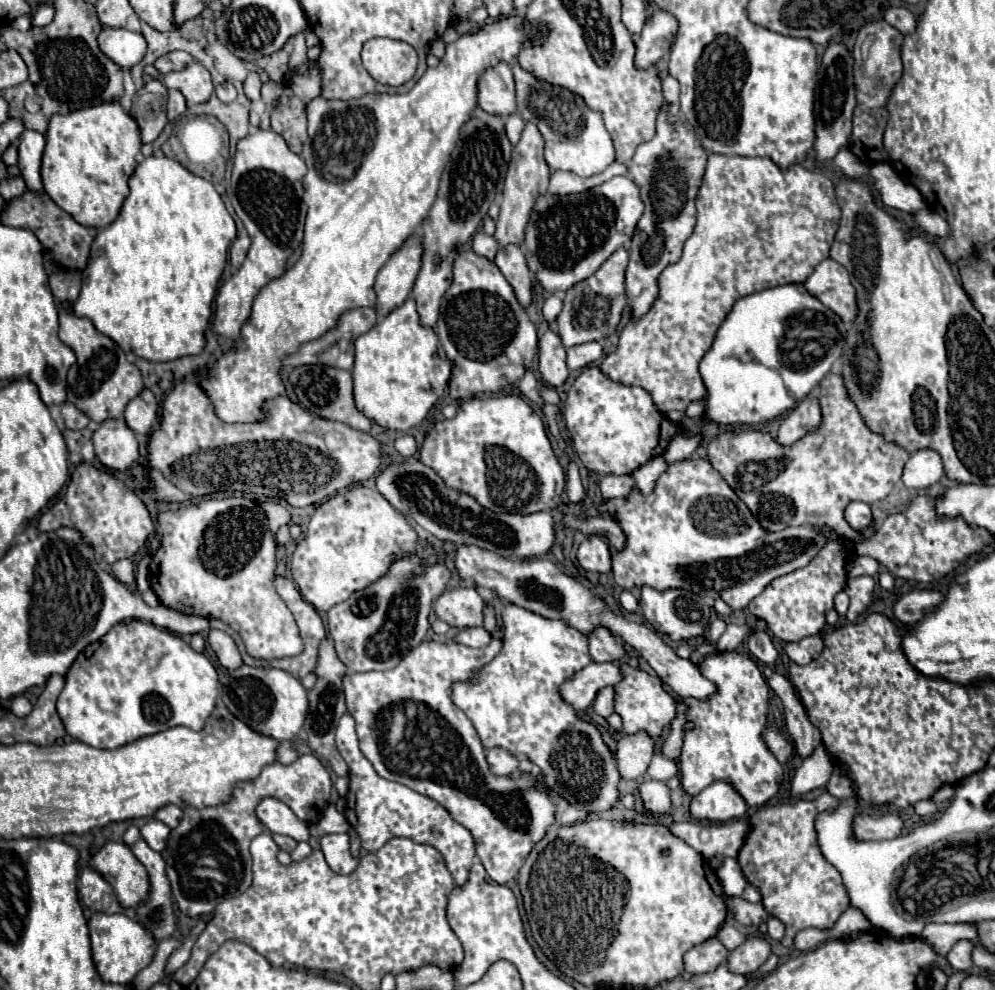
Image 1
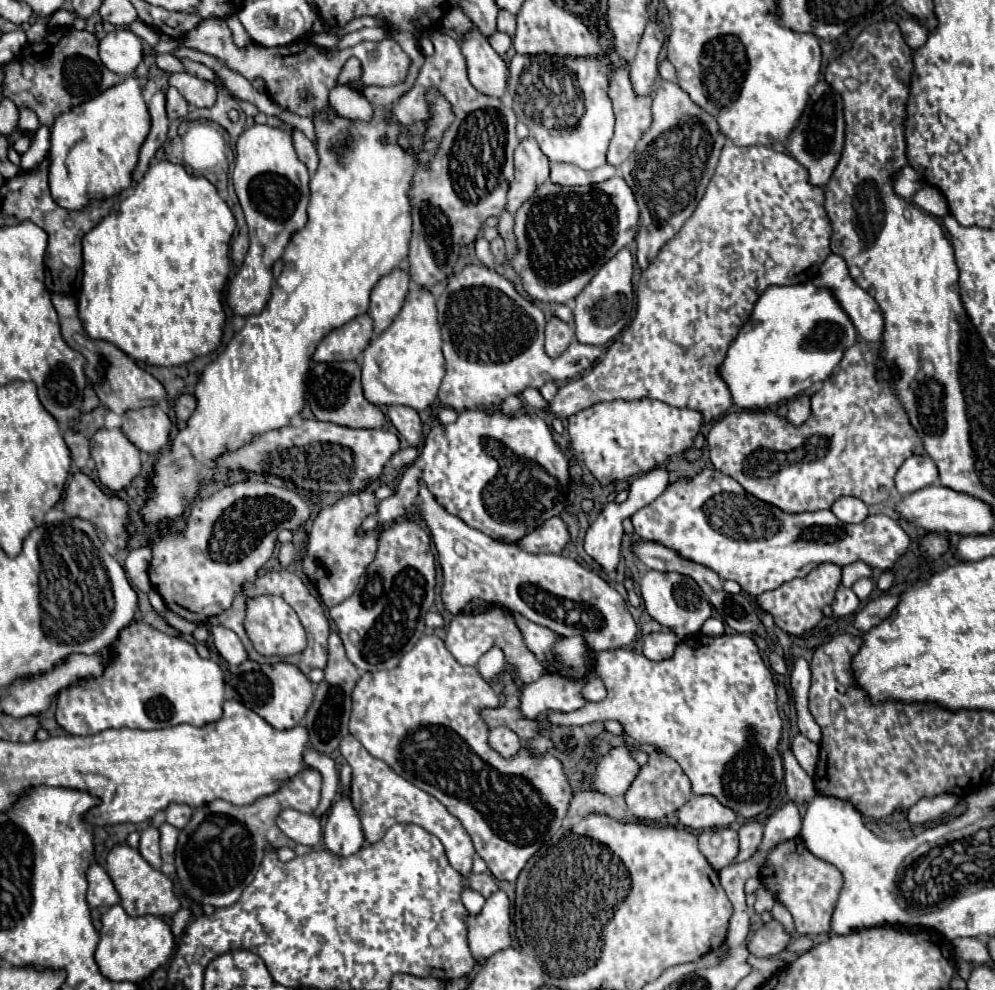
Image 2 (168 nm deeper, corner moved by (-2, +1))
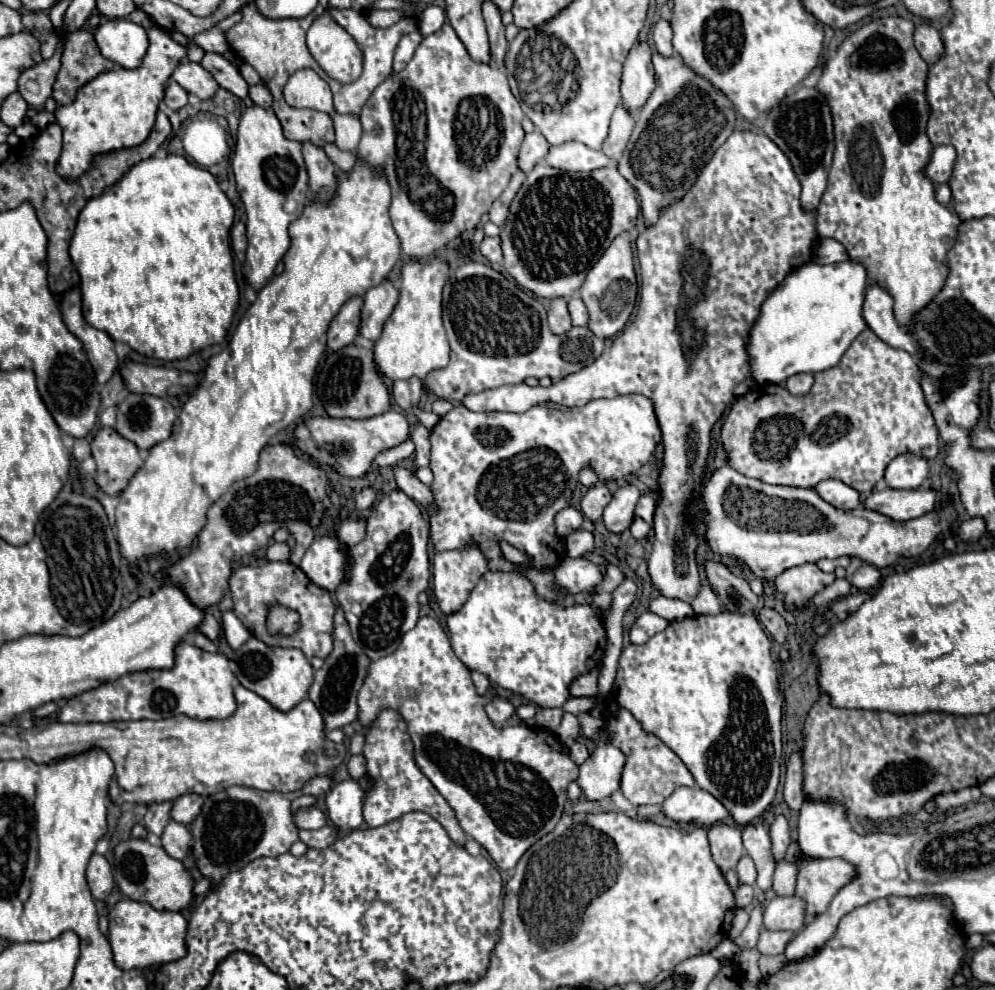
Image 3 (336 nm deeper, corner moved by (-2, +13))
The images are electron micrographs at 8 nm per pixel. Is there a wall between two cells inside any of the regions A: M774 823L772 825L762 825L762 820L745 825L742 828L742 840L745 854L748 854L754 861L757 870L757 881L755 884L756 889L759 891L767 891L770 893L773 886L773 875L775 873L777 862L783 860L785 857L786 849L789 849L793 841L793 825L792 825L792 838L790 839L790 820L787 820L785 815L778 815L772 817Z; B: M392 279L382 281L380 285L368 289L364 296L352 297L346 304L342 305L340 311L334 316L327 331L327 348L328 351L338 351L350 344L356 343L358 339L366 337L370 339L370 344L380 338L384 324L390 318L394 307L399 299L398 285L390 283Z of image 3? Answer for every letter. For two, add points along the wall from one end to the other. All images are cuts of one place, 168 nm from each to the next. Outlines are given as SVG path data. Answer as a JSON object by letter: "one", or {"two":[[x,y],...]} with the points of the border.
{"A":{"two":[[767,825],[770,837],[770,853],[777,861]]},"B":{"two":[[363,296],[358,326],[360,338]]}}

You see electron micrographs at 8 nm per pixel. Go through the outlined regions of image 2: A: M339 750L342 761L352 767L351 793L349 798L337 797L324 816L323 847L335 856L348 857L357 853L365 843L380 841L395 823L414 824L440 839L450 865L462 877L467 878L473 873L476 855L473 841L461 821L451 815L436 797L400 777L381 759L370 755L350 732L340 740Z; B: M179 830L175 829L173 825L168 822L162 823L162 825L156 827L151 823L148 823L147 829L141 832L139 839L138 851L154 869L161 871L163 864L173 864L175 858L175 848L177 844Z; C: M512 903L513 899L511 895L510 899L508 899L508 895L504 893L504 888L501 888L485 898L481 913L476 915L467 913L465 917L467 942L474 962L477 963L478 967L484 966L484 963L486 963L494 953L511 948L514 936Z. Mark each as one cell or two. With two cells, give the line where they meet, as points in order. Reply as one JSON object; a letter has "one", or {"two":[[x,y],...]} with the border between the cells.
{"A":{"two":[[349,798],[359,819],[366,842]]},"B":{"two":[[157,827],[158,845],[163,863]]},"C":"one"}

